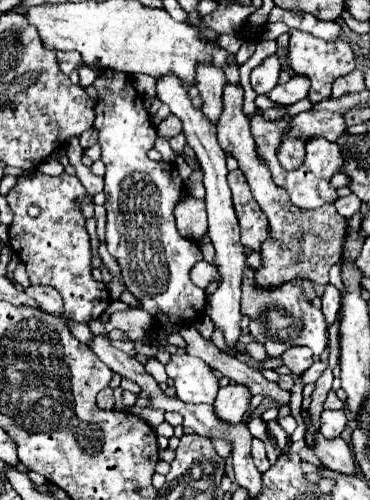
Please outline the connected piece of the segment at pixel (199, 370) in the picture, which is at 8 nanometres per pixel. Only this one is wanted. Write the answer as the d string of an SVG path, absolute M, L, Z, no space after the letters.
M173 356L165 368L167 368L169 378L175 380L177 396L183 402L191 402L191 404L201 404L201 402L213 404L215 402L219 382L203 360Z

